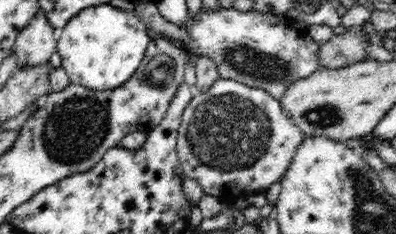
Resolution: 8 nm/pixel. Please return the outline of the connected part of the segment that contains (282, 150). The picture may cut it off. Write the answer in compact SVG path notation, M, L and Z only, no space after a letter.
M218 78L204 93L194 96L185 107L178 128L177 156L183 175L195 179L206 194L216 197L230 194L236 198L266 191L270 185L281 181L304 138L305 134L284 113L279 100L269 93L244 85L234 78Z

